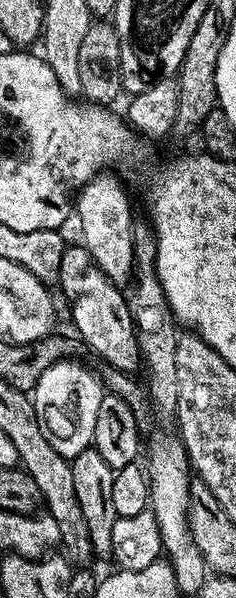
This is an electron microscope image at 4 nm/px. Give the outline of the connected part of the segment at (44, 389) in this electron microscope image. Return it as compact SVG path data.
M76 358L58 361L42 374L42 378L38 378L34 389L36 417L42 426L42 434L46 434L46 442L50 442L58 454L67 458L76 457L91 445L98 405L106 394L101 377L83 368L79 362Z

